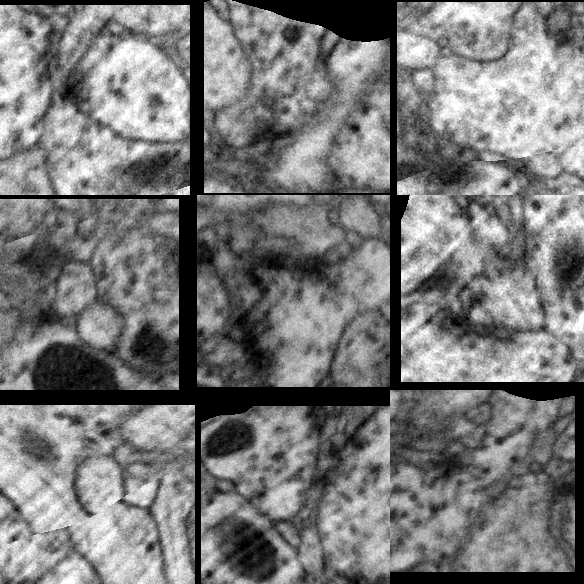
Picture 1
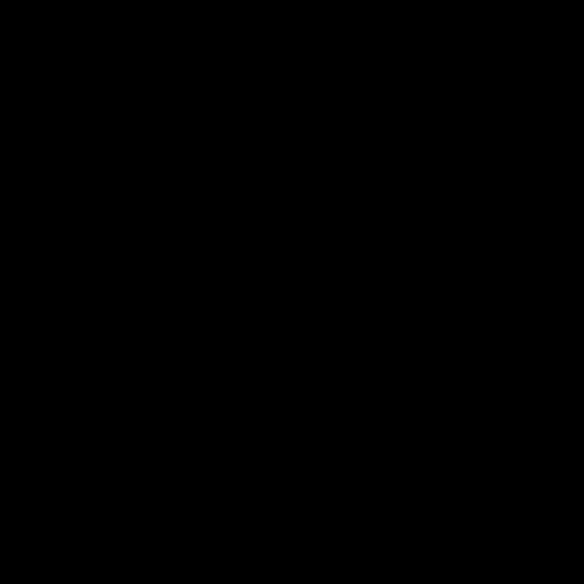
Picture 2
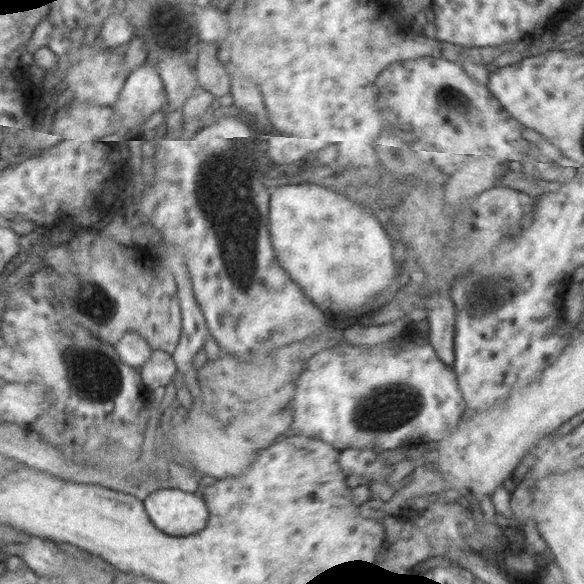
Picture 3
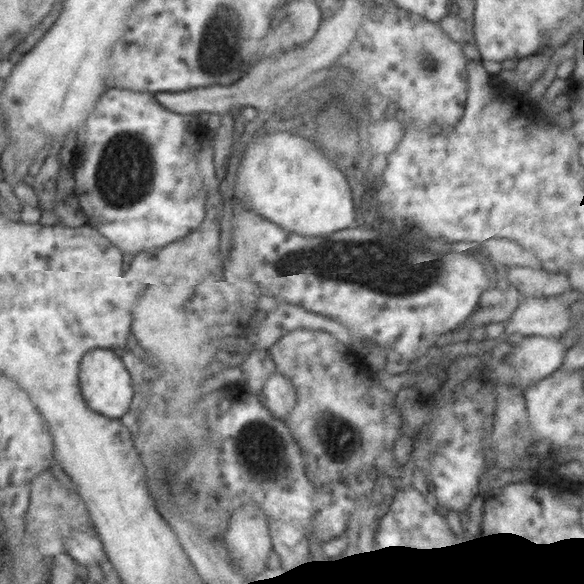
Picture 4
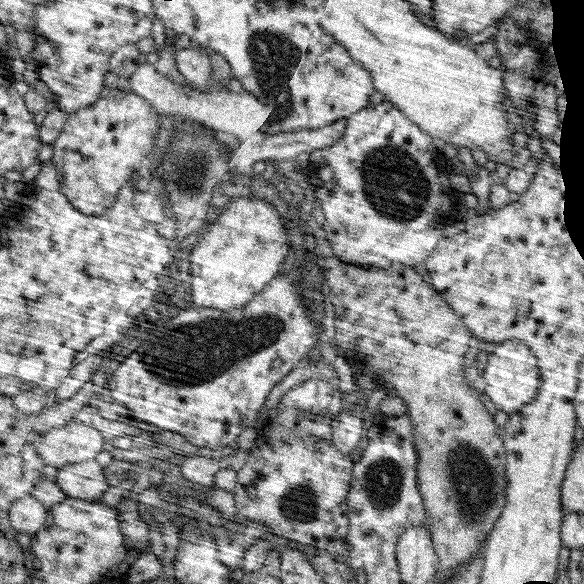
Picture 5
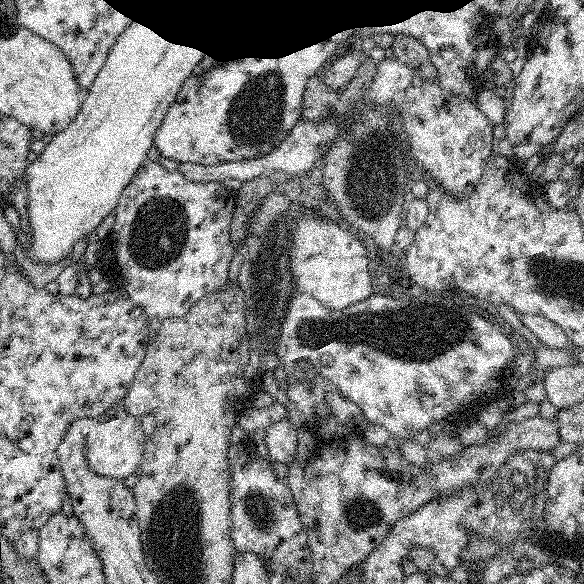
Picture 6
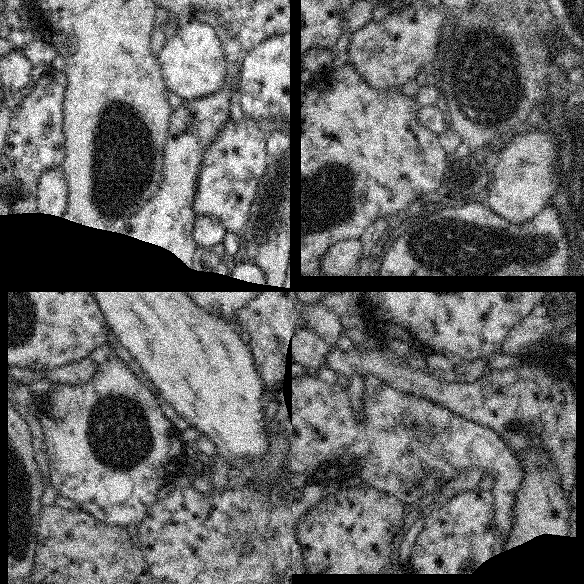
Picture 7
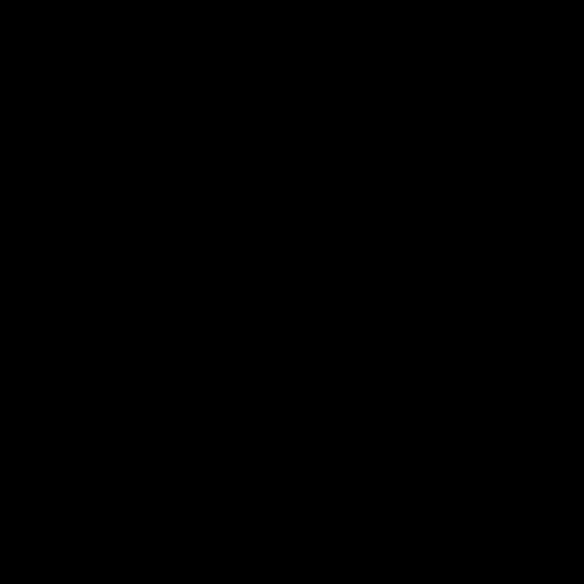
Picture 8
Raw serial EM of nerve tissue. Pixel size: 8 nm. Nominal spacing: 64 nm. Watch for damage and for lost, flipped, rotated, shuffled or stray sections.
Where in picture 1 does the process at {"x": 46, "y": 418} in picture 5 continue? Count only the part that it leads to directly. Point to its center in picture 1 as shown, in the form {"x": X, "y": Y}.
{"x": 577, "y": 193}

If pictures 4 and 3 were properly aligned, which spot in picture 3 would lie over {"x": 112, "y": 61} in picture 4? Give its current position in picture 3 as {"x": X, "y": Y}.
{"x": 490, "y": 399}

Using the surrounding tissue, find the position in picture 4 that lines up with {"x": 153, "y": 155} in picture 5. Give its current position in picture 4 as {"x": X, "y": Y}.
{"x": 371, "y": 86}

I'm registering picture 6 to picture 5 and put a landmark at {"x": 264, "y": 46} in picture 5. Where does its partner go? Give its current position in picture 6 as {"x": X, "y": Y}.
{"x": 259, "y": 92}

